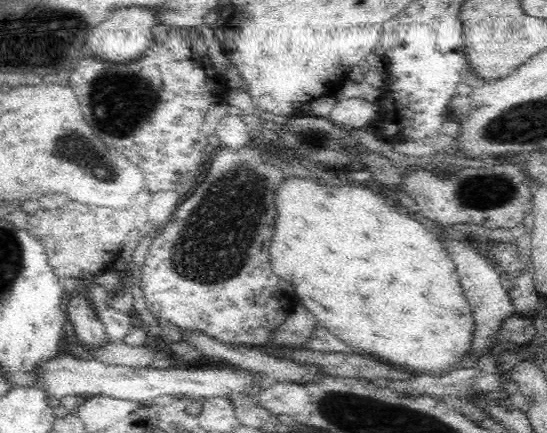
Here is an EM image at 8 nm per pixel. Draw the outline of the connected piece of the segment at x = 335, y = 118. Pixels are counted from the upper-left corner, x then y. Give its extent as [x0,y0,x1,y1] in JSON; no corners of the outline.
[328,97,378,128]

